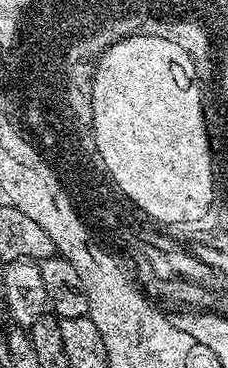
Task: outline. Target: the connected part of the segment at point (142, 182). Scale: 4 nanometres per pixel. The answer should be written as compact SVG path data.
M136 37L136 39L123 39L109 47L97 60L97 66L93 77L93 90L91 91L91 103L94 109L94 135L99 152L103 157L103 163L107 165L107 171L113 184L119 190L120 196L127 201L139 203L142 214L151 220L181 221L186 215L196 215L198 212L207 211L212 201L210 183L206 180L207 155L201 152L205 143L205 133L199 131L199 110L197 100L202 97L202 89L193 89L189 81L186 67L189 61L185 61L185 45L170 43L170 41L157 41L150 37Z

